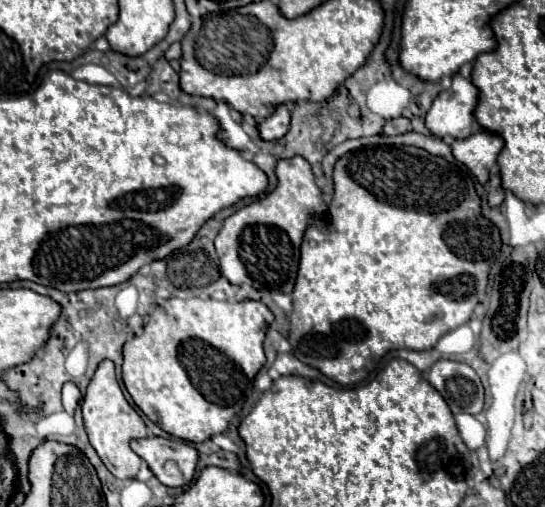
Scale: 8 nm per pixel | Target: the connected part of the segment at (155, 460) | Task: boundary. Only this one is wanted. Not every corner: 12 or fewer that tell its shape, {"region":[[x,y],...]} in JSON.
{"region":[[163,437],[131,441],[167,487],[193,481],[197,449]]}

